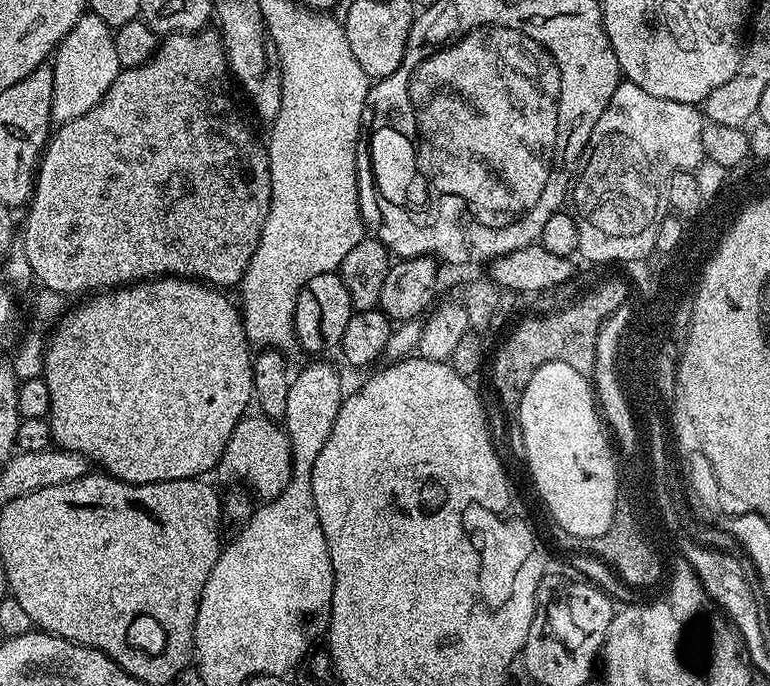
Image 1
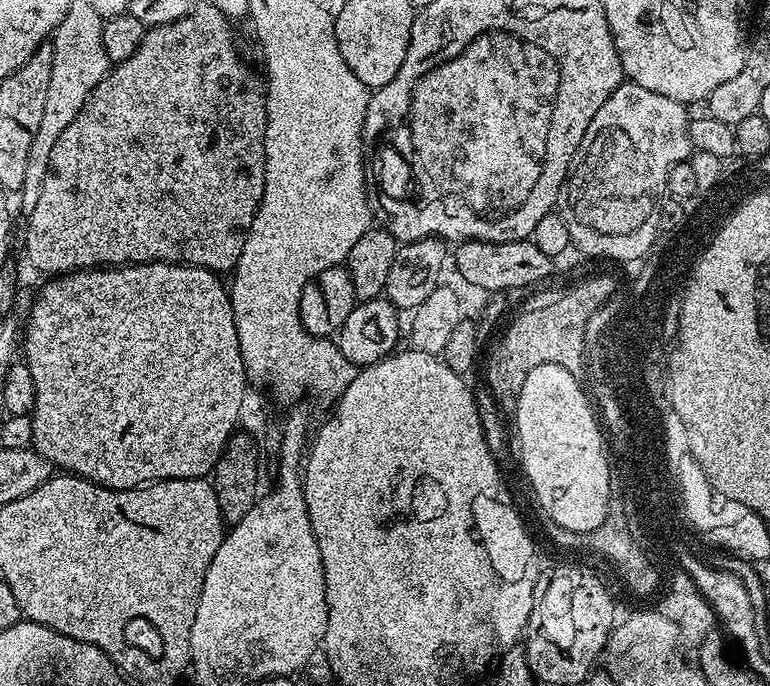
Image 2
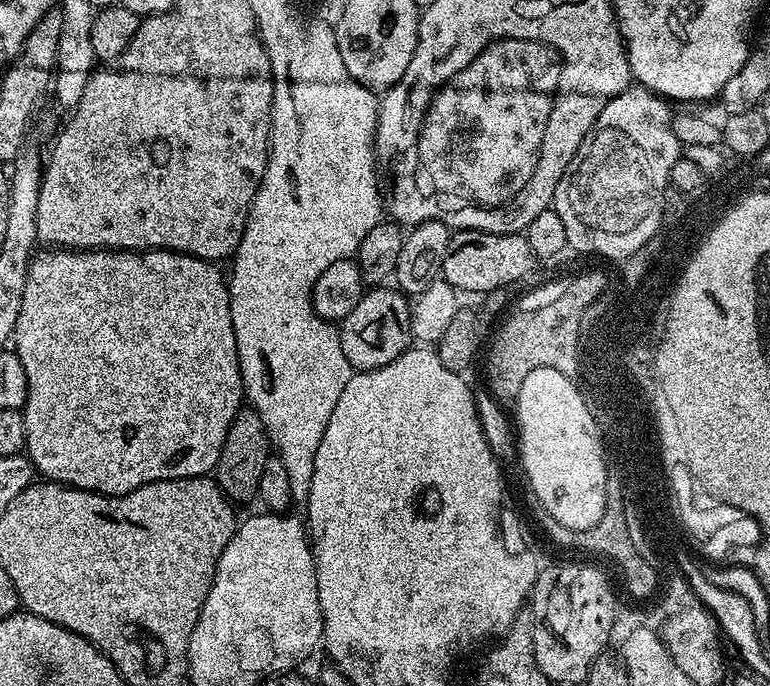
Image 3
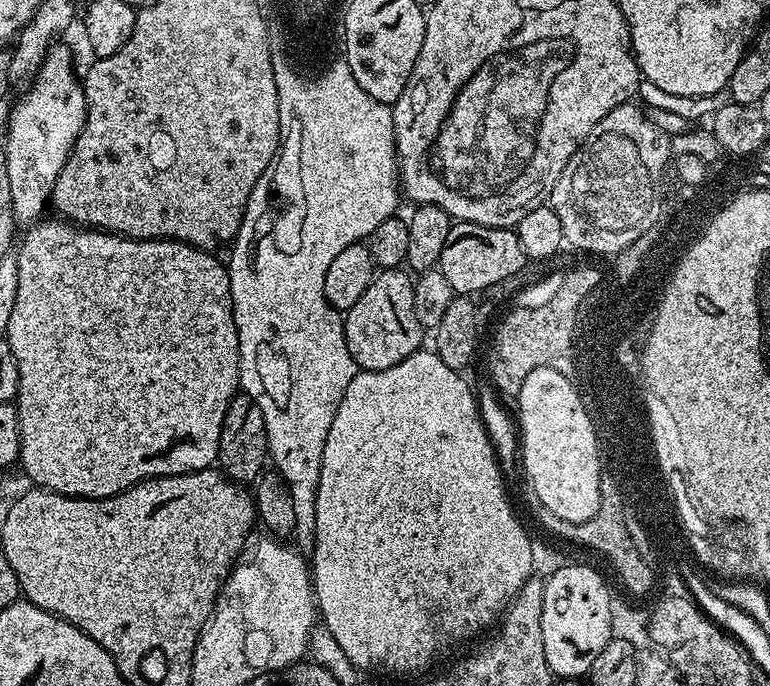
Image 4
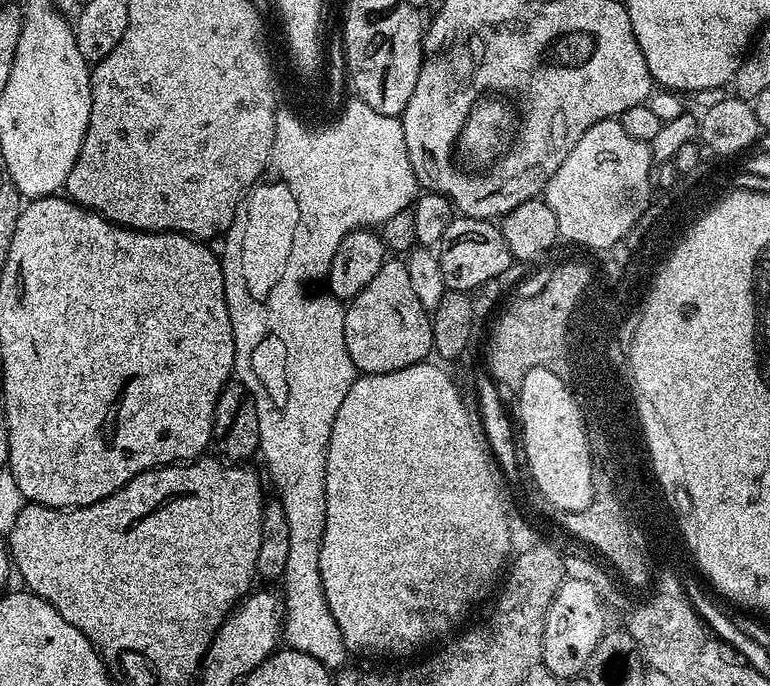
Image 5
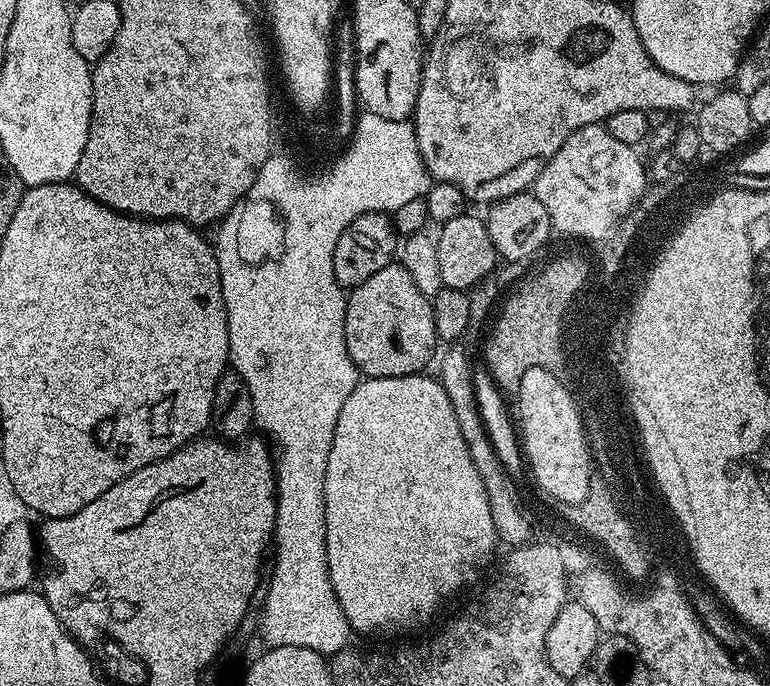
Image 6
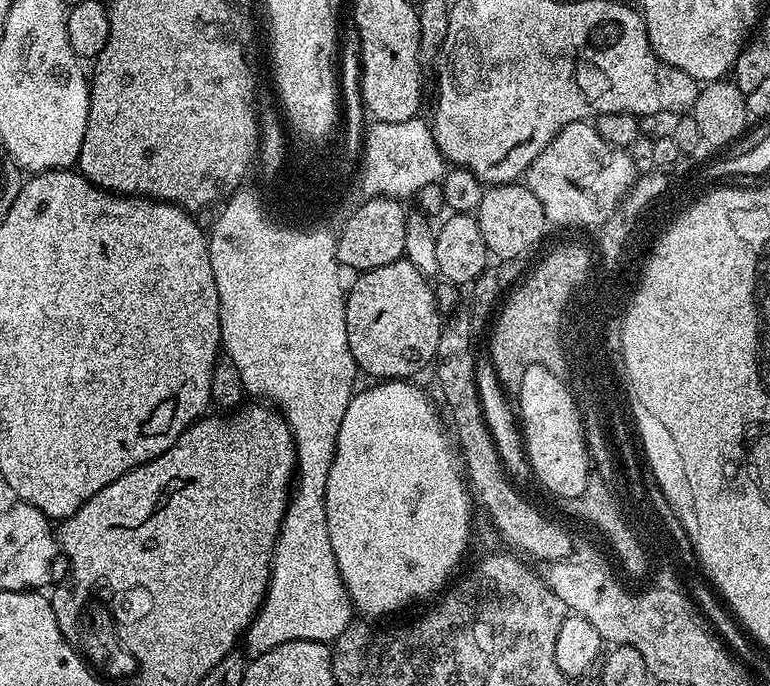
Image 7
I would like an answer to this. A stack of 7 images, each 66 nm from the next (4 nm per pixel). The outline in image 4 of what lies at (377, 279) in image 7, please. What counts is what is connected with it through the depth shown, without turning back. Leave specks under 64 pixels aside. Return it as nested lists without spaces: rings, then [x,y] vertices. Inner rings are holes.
[[[386,268],[373,275],[370,286],[366,286],[366,294],[362,294],[344,316],[346,346],[357,369],[365,372],[386,370],[398,366],[398,362],[410,354],[421,351],[420,339],[426,336],[426,330],[418,322],[414,310],[415,289],[413,277],[400,268]]]

